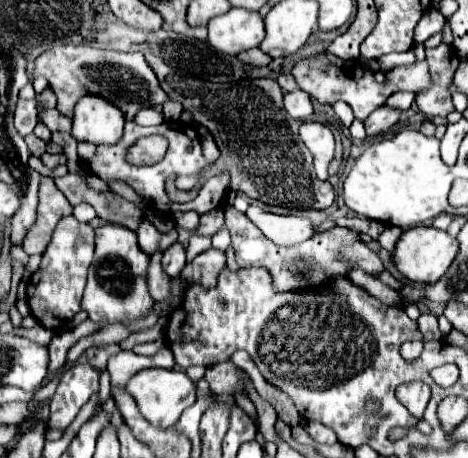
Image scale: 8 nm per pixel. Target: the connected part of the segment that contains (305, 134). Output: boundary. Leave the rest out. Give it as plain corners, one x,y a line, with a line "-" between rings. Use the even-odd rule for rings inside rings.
306,121
300,127
300,139
304,141
304,145
310,149
312,157
314,157
314,167
316,167
318,179
326,181
328,165
334,157
334,137
332,137
330,129
322,123

